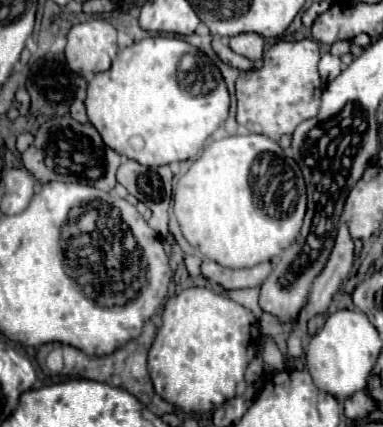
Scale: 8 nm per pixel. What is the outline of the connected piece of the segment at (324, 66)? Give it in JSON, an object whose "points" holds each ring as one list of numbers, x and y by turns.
{"points":[[325,54,323,60,319,62,319,74,323,78,323,82,331,82,335,80,339,74,341,74,341,68,339,68,339,58,337,56,331,56,331,54]]}

